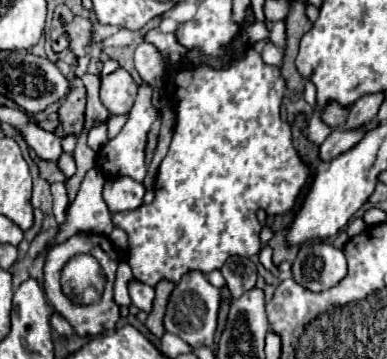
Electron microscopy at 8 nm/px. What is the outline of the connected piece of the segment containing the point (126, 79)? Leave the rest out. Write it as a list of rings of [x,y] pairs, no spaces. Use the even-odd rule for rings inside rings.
[[[114,71],[102,77],[100,99],[112,115],[128,113],[136,101],[136,93],[138,93],[138,85],[134,83],[128,71]]]

